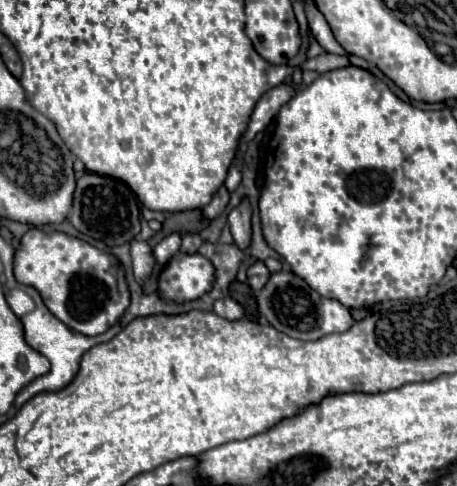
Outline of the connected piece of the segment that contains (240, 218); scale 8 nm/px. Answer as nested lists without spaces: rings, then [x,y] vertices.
[[[242,202],[228,216],[228,226],[230,226],[230,232],[232,232],[234,244],[238,248],[242,248],[242,250],[246,250],[250,246],[250,236],[252,236],[252,230],[250,230],[250,214],[252,214],[250,204],[248,202]]]

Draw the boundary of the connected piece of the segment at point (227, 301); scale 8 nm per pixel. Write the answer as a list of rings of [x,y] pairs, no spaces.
[[[222,298],[214,302],[214,312],[226,320],[240,320],[244,318],[244,308],[232,300],[232,298]]]

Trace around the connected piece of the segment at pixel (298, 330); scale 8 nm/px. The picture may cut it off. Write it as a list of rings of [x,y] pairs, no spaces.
[[[290,270],[272,274],[264,290],[258,294],[256,302],[260,314],[264,314],[276,330],[296,340],[318,340],[326,334],[344,332],[350,330],[354,322],[350,312],[338,300],[328,300],[318,296],[318,292],[314,292],[302,278],[296,278]]]

